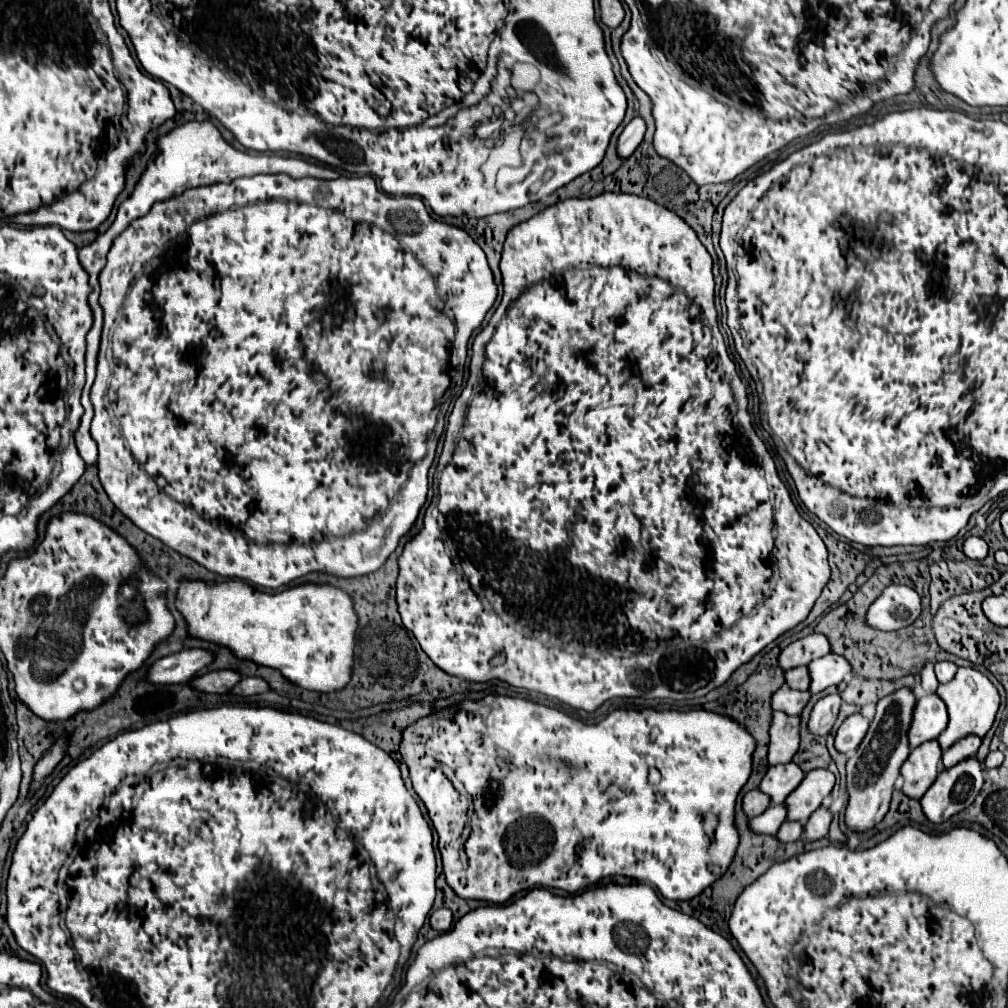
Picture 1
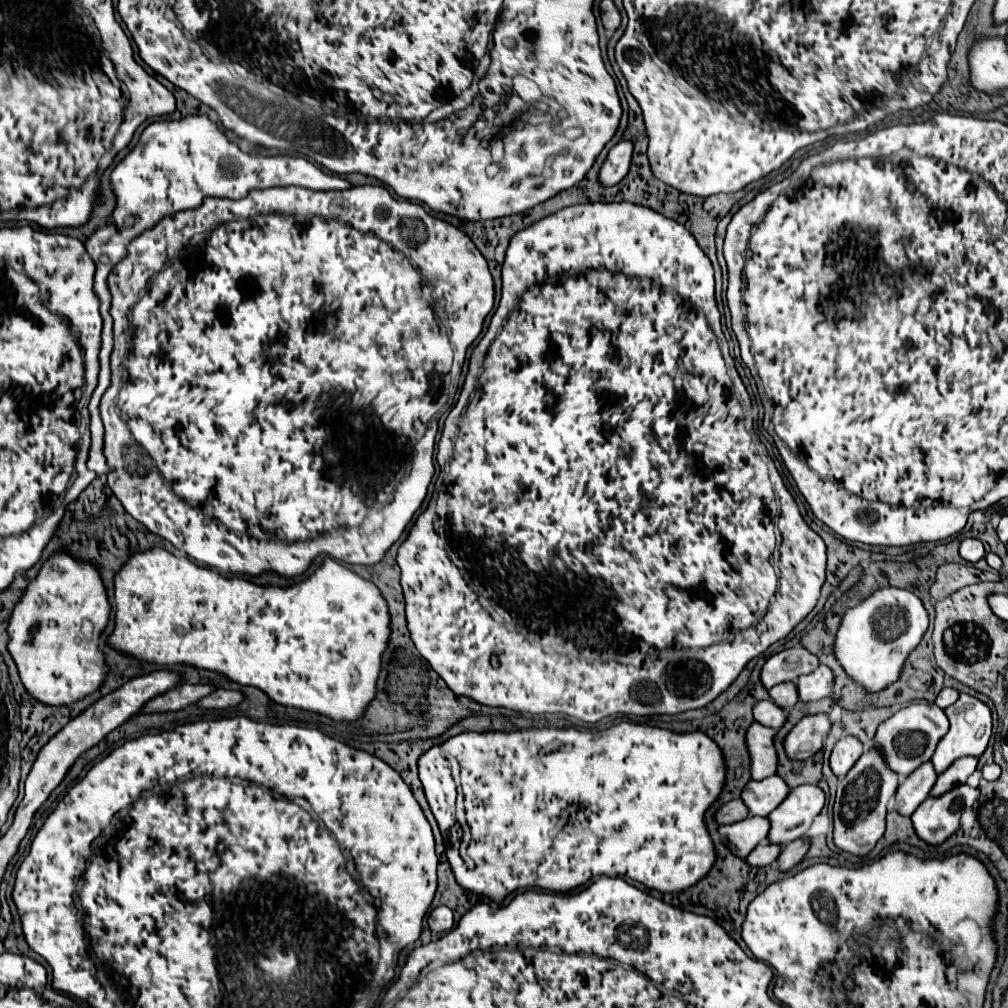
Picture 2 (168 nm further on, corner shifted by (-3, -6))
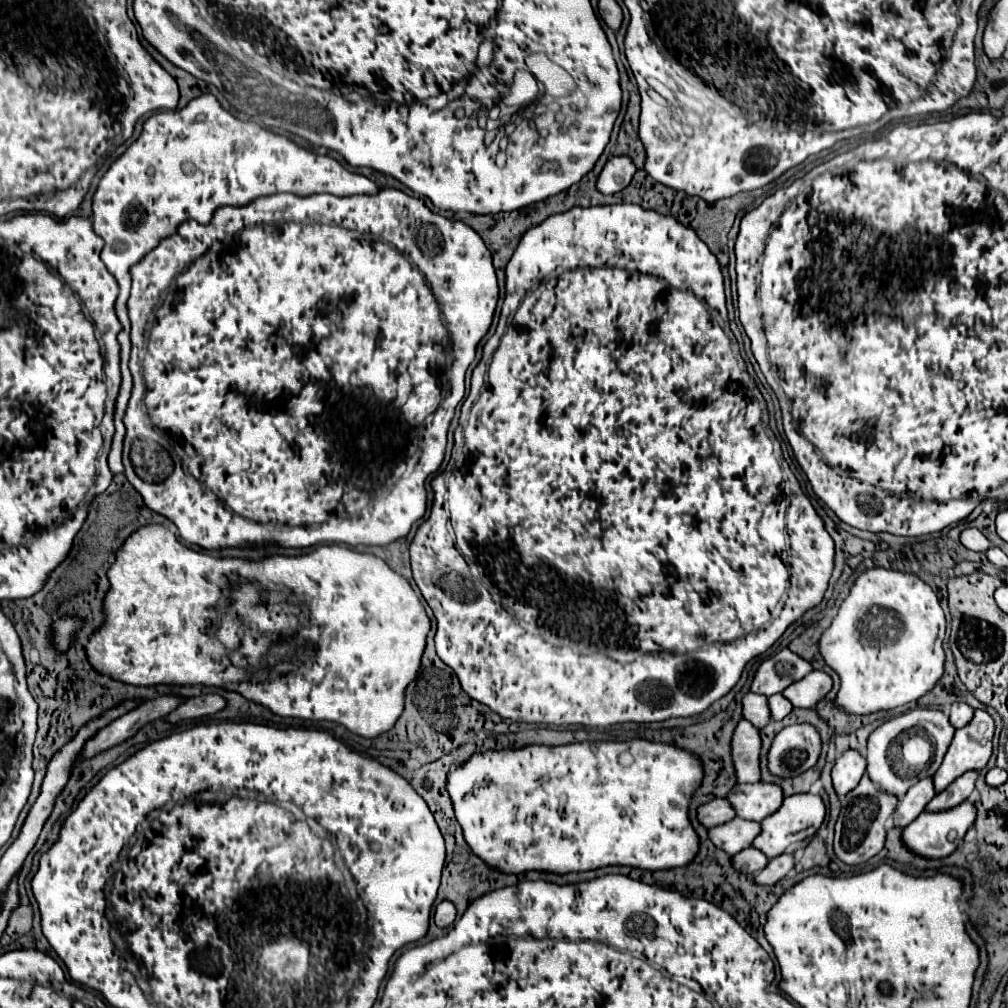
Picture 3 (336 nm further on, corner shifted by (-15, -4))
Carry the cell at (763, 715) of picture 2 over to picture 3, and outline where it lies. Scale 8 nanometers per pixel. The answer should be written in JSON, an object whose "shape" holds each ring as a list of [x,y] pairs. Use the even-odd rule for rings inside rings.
{"shape":[[[748,692],[744,696],[744,700],[742,700],[742,706],[744,706],[744,718],[750,720],[752,724],[756,724],[758,728],[764,728],[764,726],[768,726],[772,722],[766,696]]]}

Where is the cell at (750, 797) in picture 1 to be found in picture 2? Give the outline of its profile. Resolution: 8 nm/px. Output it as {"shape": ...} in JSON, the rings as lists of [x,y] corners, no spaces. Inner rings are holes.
{"shape":[[[736,798],[736,800],[732,800],[732,802],[722,804],[722,806],[716,810],[714,820],[716,820],[718,824],[734,824],[734,822],[744,820],[746,816],[748,816],[748,808],[742,804],[740,798]]]}

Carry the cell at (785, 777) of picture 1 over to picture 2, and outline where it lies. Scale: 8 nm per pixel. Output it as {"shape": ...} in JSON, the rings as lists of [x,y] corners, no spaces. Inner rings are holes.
{"shape":[[[770,776],[760,782],[748,782],[740,794],[740,800],[748,806],[750,816],[768,816],[780,806],[788,792],[790,788],[780,776]]]}

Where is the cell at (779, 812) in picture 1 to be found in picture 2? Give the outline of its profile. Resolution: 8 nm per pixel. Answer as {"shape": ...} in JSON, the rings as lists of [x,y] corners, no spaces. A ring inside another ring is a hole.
{"shape":[[[744,818],[740,822],[734,822],[730,826],[720,826],[718,834],[728,840],[728,846],[732,854],[738,858],[746,858],[754,846],[766,840],[770,830],[768,818]]]}

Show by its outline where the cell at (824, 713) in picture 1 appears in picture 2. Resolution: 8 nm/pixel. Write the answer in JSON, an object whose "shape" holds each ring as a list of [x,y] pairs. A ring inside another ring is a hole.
{"shape":[[[814,714],[802,718],[782,740],[788,760],[806,760],[824,746],[824,736],[830,730],[830,718],[826,714]]]}

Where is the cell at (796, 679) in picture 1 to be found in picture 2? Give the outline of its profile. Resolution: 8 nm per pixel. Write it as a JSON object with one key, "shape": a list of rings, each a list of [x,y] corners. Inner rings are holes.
{"shape":[[[784,682],[774,686],[770,692],[770,700],[776,702],[776,706],[782,706],[782,710],[790,710],[798,702],[798,692],[794,682]]]}

